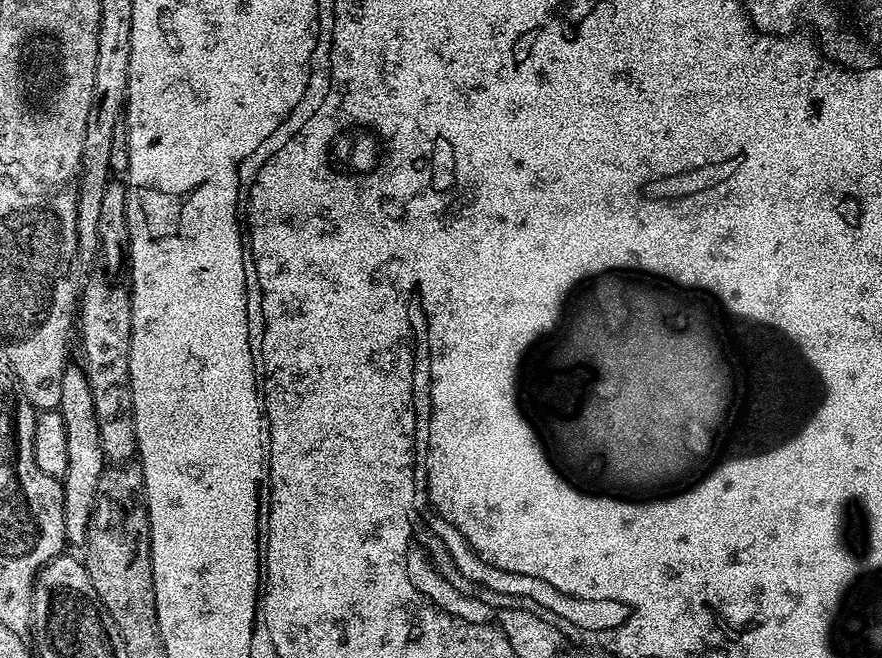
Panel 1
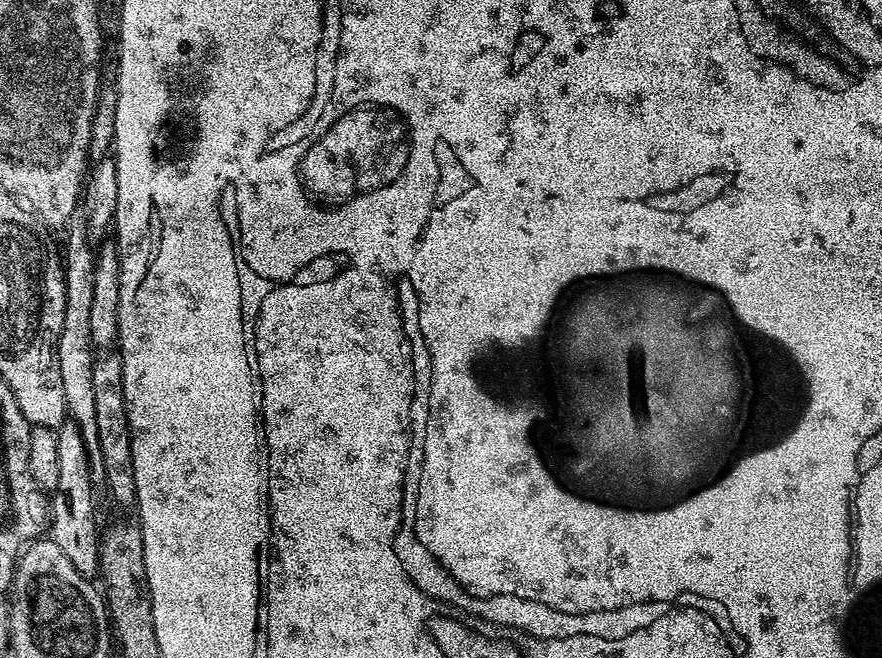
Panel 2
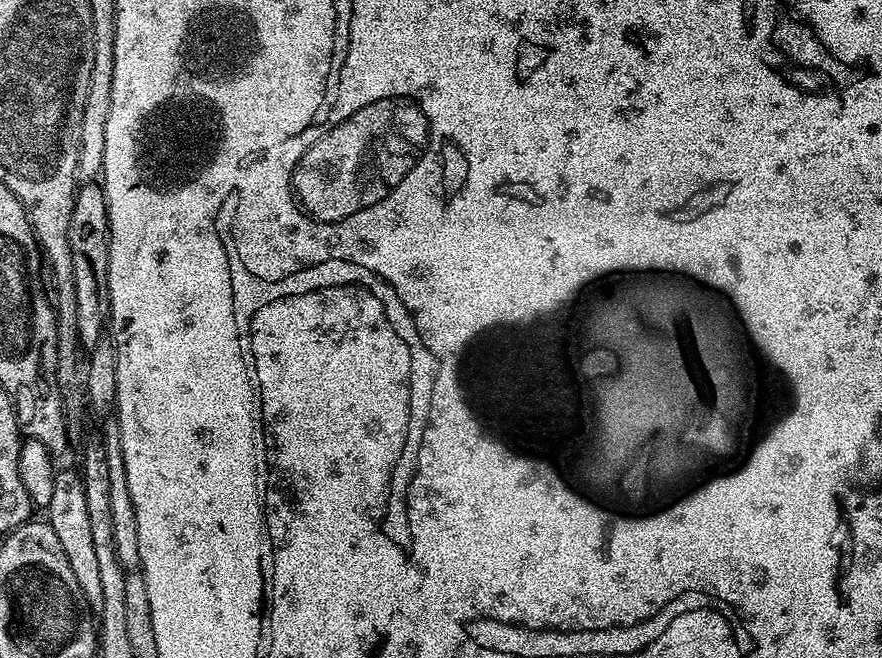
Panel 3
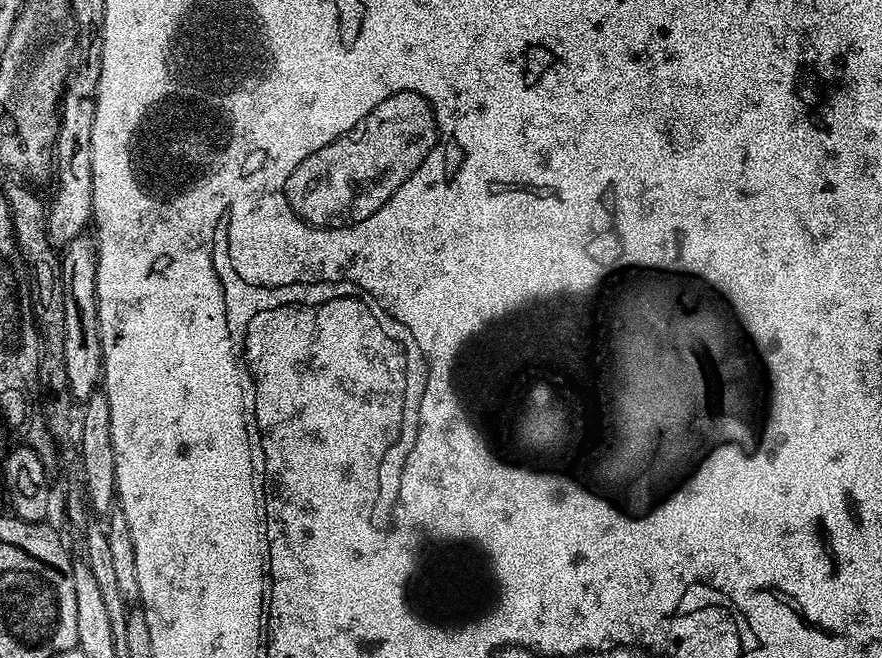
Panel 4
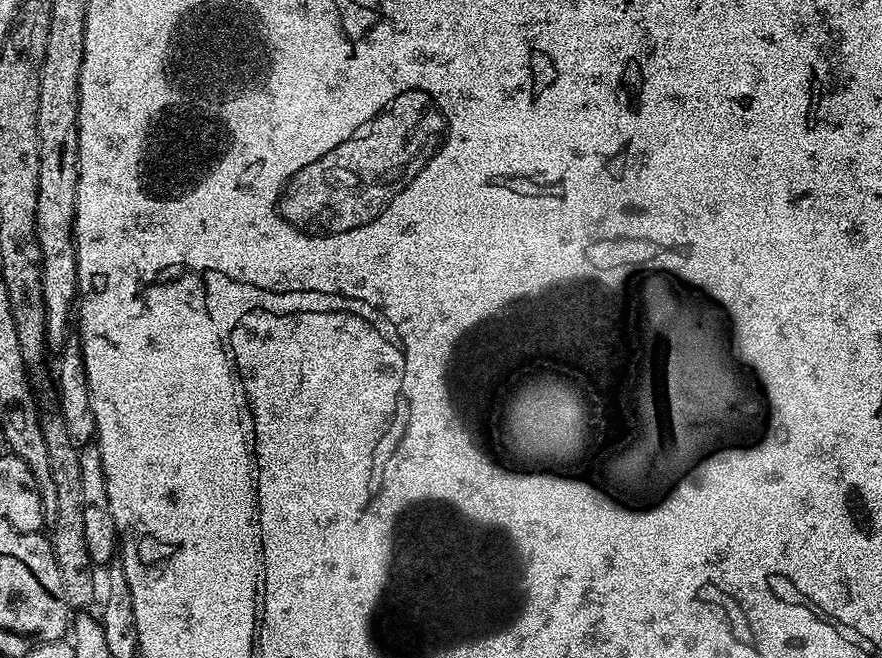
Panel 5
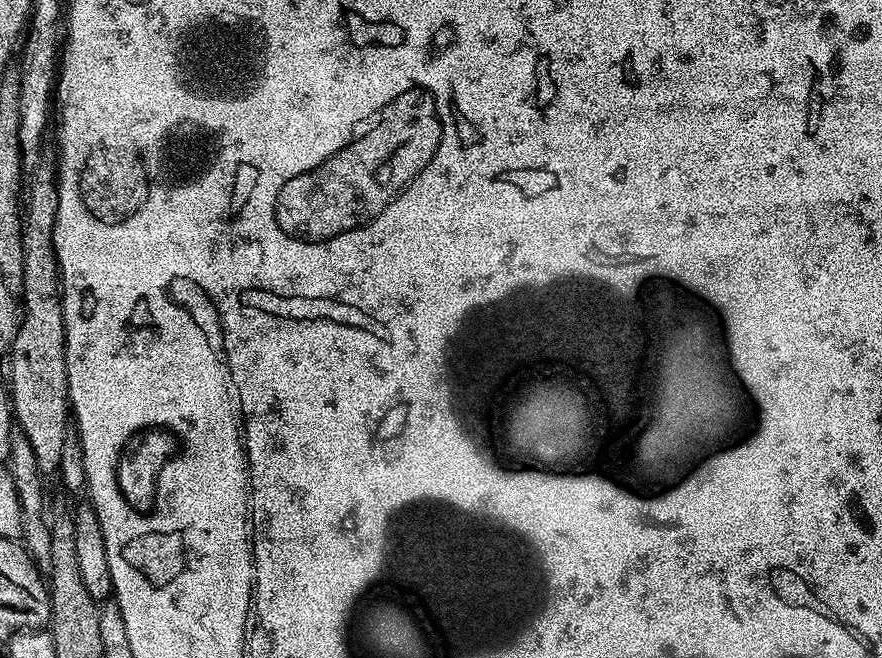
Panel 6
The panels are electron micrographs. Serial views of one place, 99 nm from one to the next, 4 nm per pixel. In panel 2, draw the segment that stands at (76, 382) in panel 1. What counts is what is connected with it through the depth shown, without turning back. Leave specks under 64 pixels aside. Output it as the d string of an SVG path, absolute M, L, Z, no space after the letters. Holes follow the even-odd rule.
M65 419L59 428L55 429L58 438L58 486L50 492L50 539L70 558L74 570L78 574L89 578L95 577L100 571L100 538L101 533L96 532L96 496L90 478L90 462L86 454L86 446L82 442L82 434L72 419Z

